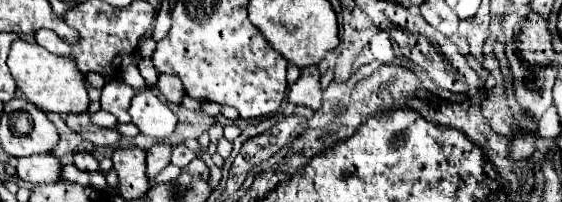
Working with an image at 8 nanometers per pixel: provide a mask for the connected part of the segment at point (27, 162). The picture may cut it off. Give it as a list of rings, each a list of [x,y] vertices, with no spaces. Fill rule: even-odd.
[[[25,156],[17,158],[17,178],[27,184],[53,184],[59,180],[61,162],[51,156]]]

